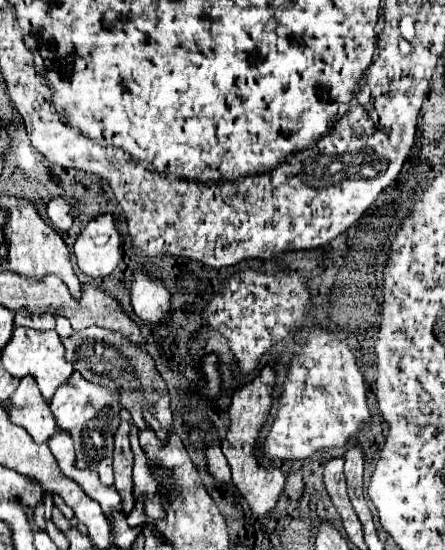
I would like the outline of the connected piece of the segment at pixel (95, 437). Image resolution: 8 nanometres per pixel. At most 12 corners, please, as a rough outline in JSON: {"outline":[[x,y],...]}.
{"outline":[[75,371],[49,405],[77,465],[113,485],[119,393]]}

